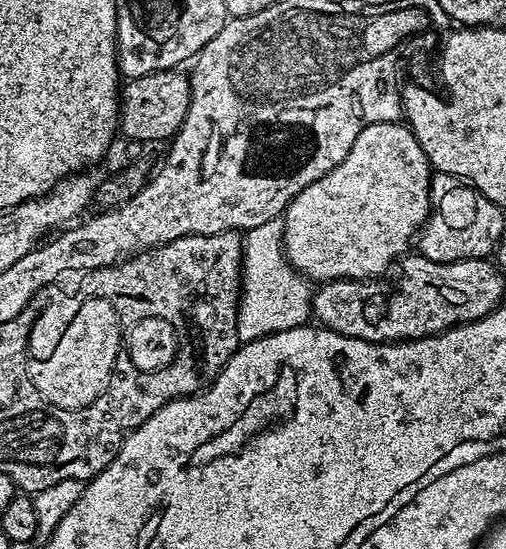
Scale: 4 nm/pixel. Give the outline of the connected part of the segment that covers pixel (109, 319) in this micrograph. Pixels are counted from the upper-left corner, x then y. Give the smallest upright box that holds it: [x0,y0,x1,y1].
[27,296,122,412]

